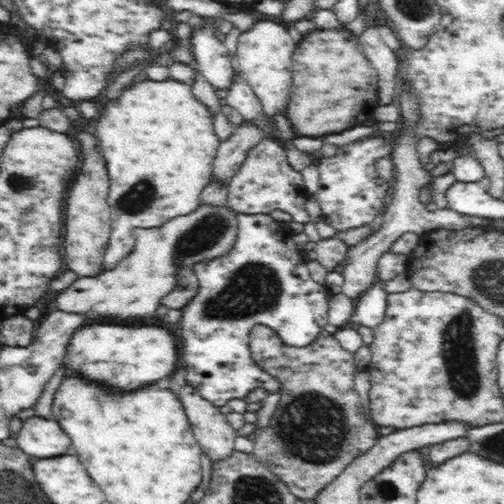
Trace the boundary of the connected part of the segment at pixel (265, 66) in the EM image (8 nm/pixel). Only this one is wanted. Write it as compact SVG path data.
M268 19L254 21L248 30L240 32L235 51L234 69L239 71L243 80L250 85L254 94L262 104L264 114L271 118L275 113L285 114L286 104L290 98L293 86L293 52L297 49L290 32L282 26Z

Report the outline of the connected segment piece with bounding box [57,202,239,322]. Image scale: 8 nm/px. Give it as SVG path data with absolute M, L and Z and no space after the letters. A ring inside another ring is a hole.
M199 204L198 208L184 216L174 217L166 221L160 228L148 228L137 230L134 237L134 250L128 254L112 270L100 272L94 277L78 277L72 285L58 294L59 312L96 312L100 318L116 318L116 320L150 320L152 314L158 310L162 298L168 296L176 288L178 270L180 268L194 268L195 264L205 262L209 259L217 259L226 255L235 246L237 222L235 216L239 212L227 204L211 206L211 204Z

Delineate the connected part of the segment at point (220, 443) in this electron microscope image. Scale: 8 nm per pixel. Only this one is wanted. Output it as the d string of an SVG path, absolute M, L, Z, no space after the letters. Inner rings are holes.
M193 386L180 388L179 400L183 403L187 420L199 446L212 463L225 461L234 452L234 428L228 423L221 408L199 396Z

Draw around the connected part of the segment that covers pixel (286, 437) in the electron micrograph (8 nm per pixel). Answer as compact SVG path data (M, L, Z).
M256 325L249 334L249 340L253 361L281 383L281 399L268 426L256 429L251 436L253 454L296 498L315 500L318 492L324 491L340 477L350 462L373 449L379 436L378 426L367 416L362 398L354 388L354 378L358 378L359 371L354 362L354 353L341 348L338 340L328 332L322 333L305 348L292 349L282 344L274 330L266 325Z

